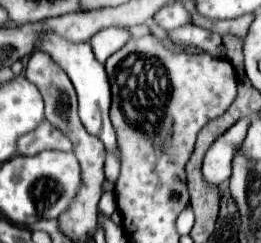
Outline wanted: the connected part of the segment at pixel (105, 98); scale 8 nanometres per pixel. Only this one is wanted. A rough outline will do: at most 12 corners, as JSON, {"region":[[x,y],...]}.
{"region":[[38,35],[70,77],[90,135],[120,161],[108,119],[110,83],[88,43]]}

